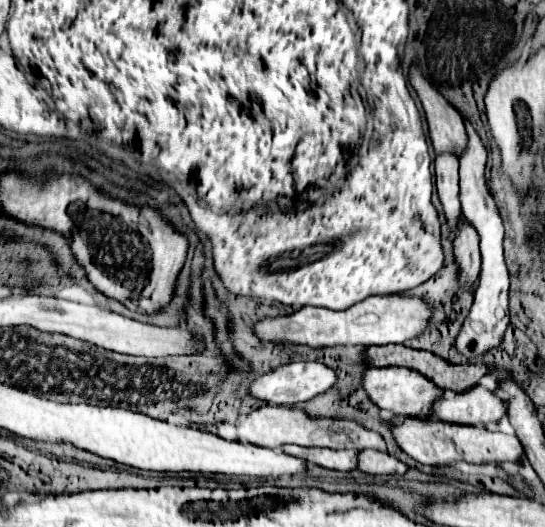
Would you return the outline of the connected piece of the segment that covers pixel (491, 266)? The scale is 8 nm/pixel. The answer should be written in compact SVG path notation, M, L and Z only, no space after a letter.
M462 117L462 119L464 119L468 143L458 159L460 161L460 171L458 171L460 173L460 205L462 205L464 217L470 219L470 223L480 233L482 271L480 271L480 285L476 289L474 305L462 323L462 329L454 341L454 347L462 355L464 363L472 363L502 343L504 331L510 325L510 315L508 315L508 269L506 269L504 253L502 253L504 227L502 227L502 219L498 215L498 207L496 207L496 203L490 195L490 189L486 187L486 179L484 179L486 147L482 143L480 135L474 131L472 123L466 117Z

